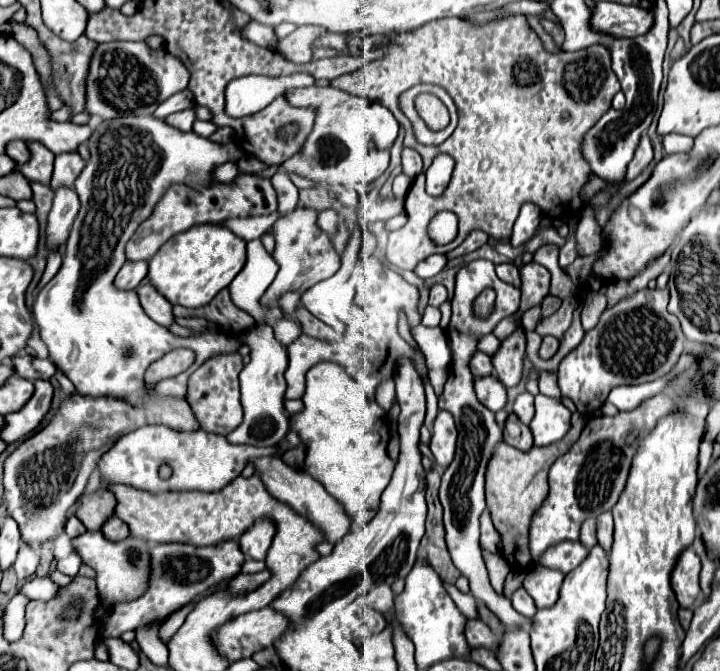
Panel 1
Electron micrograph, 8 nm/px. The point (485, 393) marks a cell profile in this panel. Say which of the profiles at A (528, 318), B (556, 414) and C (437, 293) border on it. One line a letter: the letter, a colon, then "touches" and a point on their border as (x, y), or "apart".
A: apart
B: apart
C: apart

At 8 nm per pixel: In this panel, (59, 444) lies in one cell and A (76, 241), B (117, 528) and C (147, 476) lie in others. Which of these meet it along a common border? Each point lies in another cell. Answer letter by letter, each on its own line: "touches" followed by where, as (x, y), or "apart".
A: touches (127, 401)
B: apart
C: touches (144, 426)

